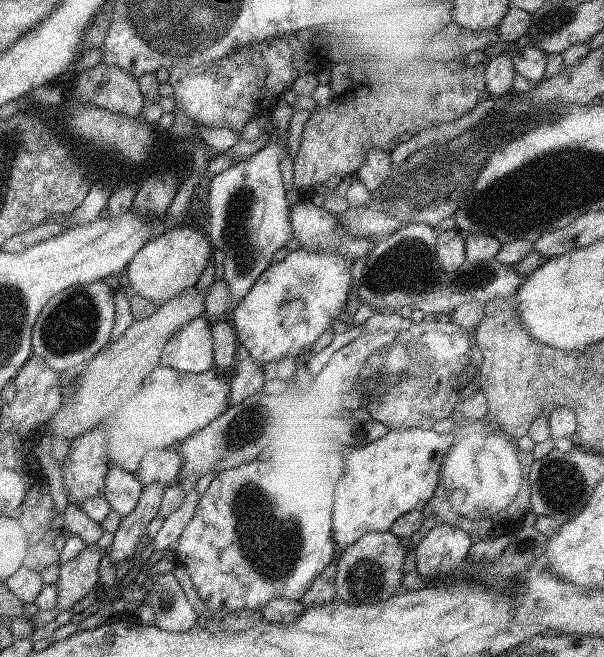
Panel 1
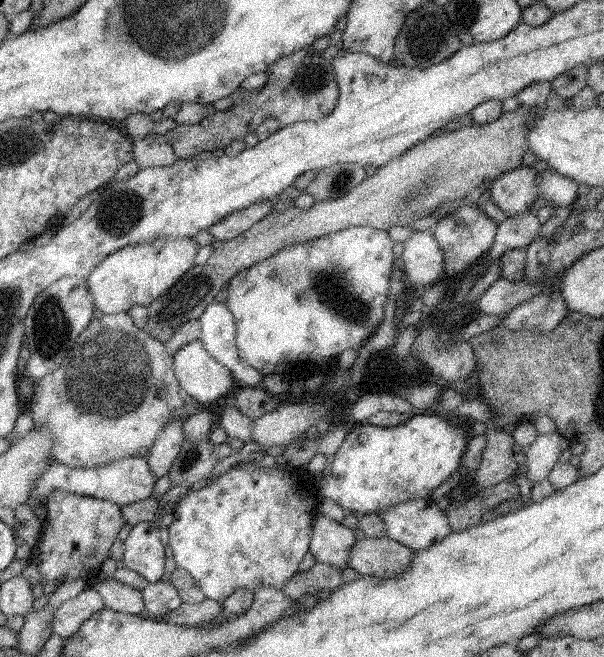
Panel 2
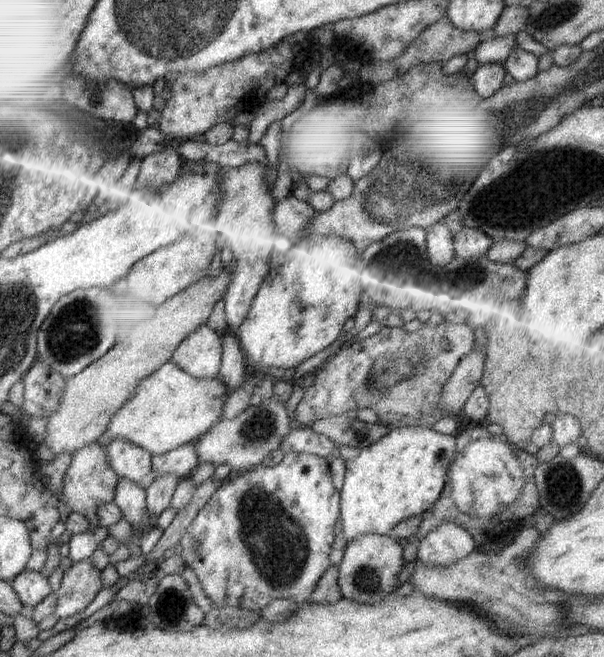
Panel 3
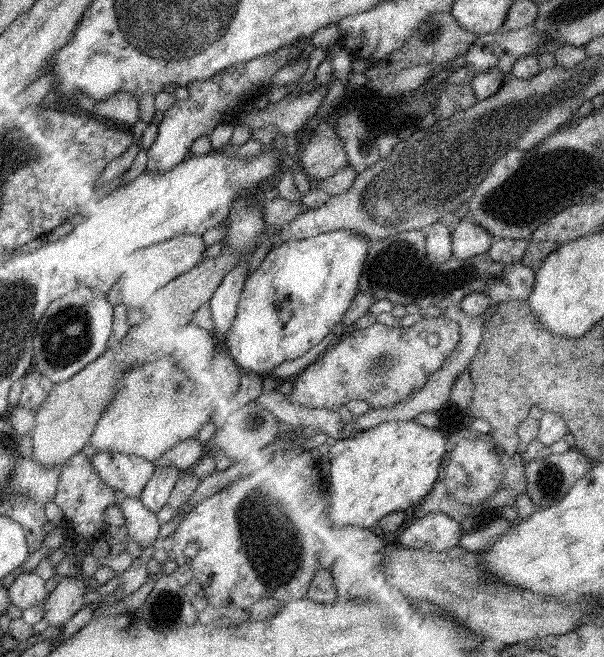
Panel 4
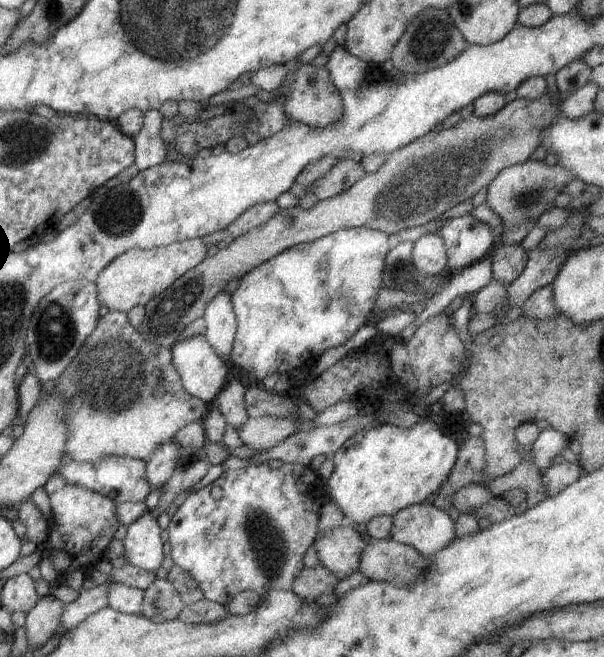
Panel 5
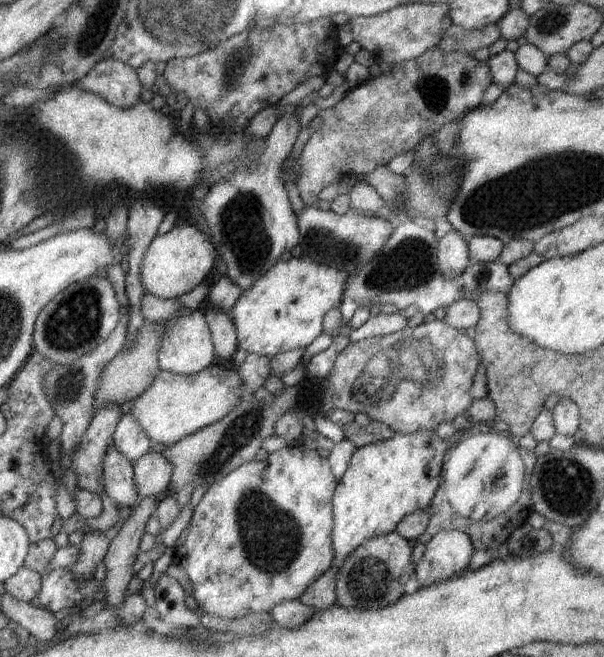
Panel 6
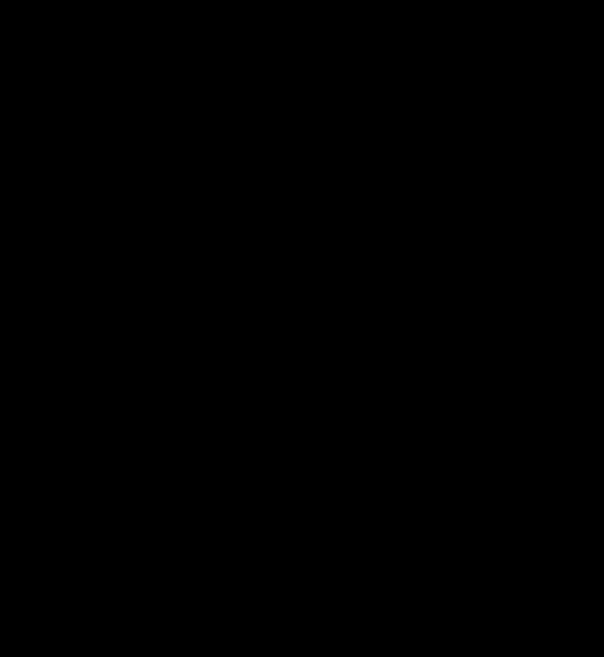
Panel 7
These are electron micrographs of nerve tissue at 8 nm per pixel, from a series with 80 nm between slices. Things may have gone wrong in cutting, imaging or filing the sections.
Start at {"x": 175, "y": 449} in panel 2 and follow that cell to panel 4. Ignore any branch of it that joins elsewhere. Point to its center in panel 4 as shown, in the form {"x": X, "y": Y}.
{"x": 155, "y": 493}

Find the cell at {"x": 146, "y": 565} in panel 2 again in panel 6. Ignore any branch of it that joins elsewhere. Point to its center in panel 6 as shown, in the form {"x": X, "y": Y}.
{"x": 119, "y": 485}

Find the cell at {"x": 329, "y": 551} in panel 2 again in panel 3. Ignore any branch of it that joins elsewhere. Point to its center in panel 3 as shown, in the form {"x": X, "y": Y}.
{"x": 368, "y": 571}

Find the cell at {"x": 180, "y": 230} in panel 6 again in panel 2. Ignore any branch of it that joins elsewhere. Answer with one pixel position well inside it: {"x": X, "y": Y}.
{"x": 134, "y": 276}

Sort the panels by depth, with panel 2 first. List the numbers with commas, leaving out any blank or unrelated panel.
2, 5, 4, 3, 1, 6

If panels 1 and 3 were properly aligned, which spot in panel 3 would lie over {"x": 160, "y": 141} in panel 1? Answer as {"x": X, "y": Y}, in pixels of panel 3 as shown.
{"x": 153, "y": 139}

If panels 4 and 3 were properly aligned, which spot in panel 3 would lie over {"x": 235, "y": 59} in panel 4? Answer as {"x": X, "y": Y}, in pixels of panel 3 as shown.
{"x": 231, "y": 61}

